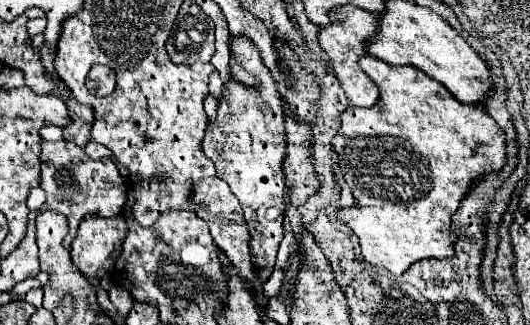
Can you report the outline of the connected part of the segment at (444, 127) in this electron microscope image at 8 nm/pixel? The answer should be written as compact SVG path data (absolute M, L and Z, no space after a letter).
M364 56L360 64L378 84L380 100L372 108L350 106L342 114L338 136L332 140L344 178L358 204L354 208L342 208L338 218L360 238L362 256L368 264L382 266L394 276L400 276L424 258L442 260L454 256L456 238L452 234L452 214L478 178L488 172L498 174L506 166L506 134L486 110L454 100L444 86L418 68L392 66L372 56Z

